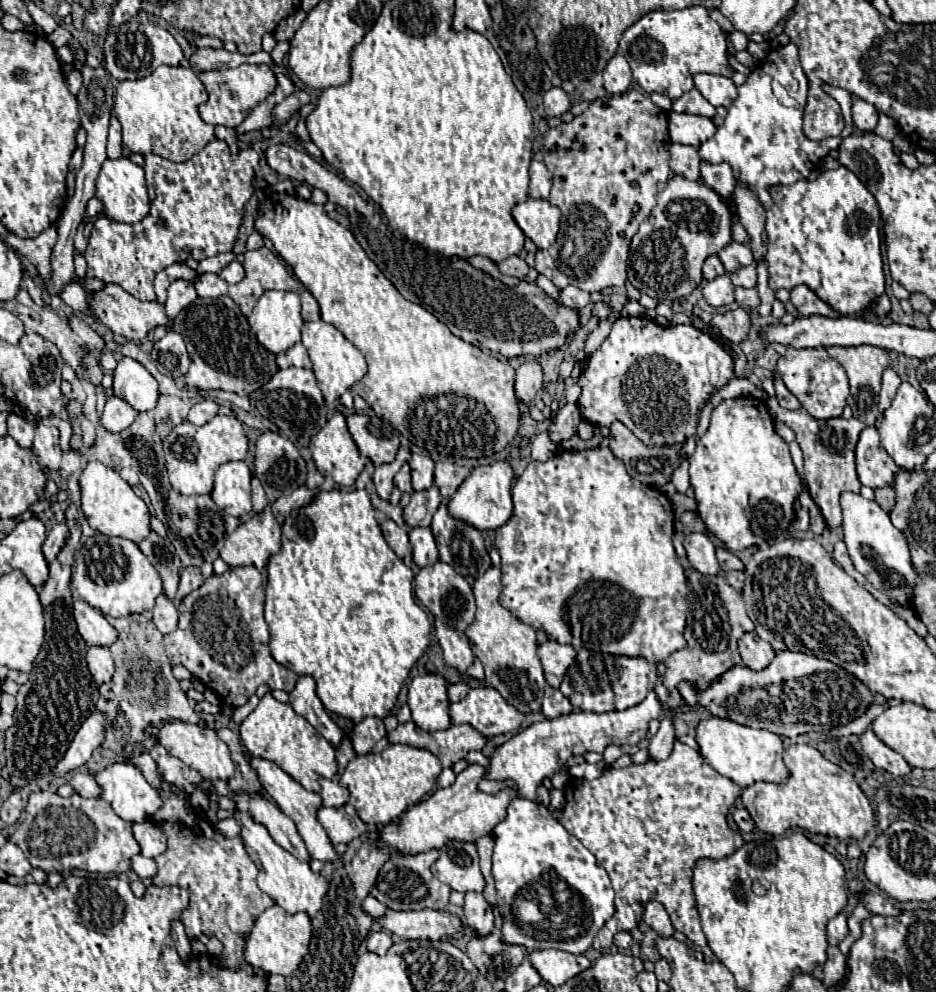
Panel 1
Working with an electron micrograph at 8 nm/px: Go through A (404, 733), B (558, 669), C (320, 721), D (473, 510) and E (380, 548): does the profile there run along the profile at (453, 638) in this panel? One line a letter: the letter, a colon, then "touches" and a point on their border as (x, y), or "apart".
A: apart
B: apart
C: apart
D: apart
E: touches (432, 628)

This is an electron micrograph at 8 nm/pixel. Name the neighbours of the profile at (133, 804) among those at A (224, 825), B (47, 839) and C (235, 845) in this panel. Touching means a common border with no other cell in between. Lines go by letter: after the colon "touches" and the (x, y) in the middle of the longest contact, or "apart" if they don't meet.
A: apart
B: touches (115, 811)
C: touches (161, 805)

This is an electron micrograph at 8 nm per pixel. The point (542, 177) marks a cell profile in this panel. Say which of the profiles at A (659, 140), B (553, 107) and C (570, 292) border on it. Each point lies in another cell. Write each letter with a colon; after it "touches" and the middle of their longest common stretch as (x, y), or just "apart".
A: touches (551, 178)
B: apart
C: apart

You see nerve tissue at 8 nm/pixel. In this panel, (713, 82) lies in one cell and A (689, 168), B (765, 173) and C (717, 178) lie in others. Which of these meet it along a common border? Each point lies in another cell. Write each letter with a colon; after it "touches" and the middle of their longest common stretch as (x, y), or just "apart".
A: apart
B: touches (735, 97)
C: apart

